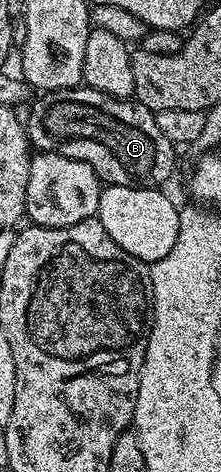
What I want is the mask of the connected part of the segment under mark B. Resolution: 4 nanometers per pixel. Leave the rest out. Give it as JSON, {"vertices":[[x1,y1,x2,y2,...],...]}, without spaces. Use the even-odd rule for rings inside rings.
{"vertices":[[76,87,44,92,25,113,27,140,36,150,60,153,89,163,100,182,121,187,166,186,175,169,176,146,165,139,152,110,134,99,110,97,96,89]]}

